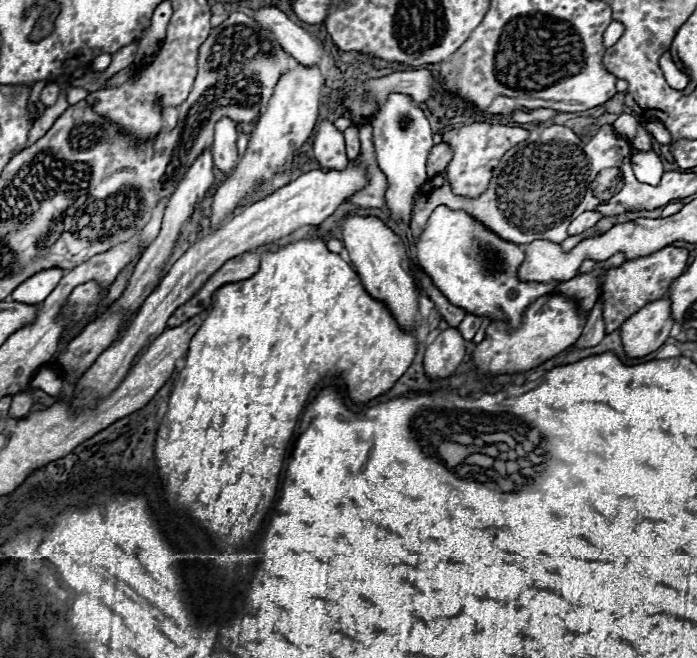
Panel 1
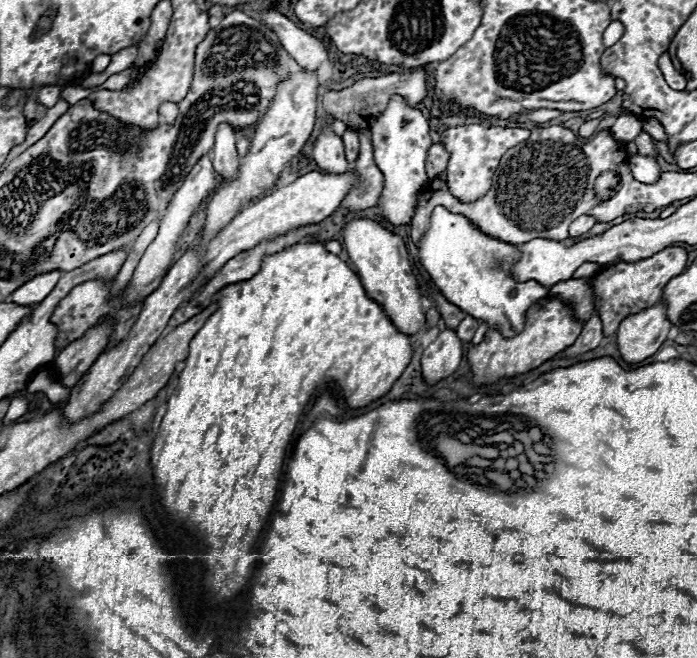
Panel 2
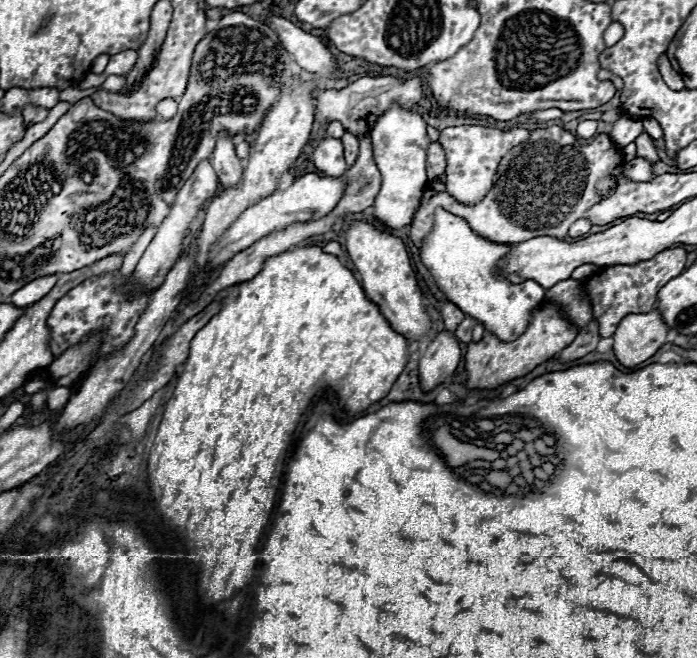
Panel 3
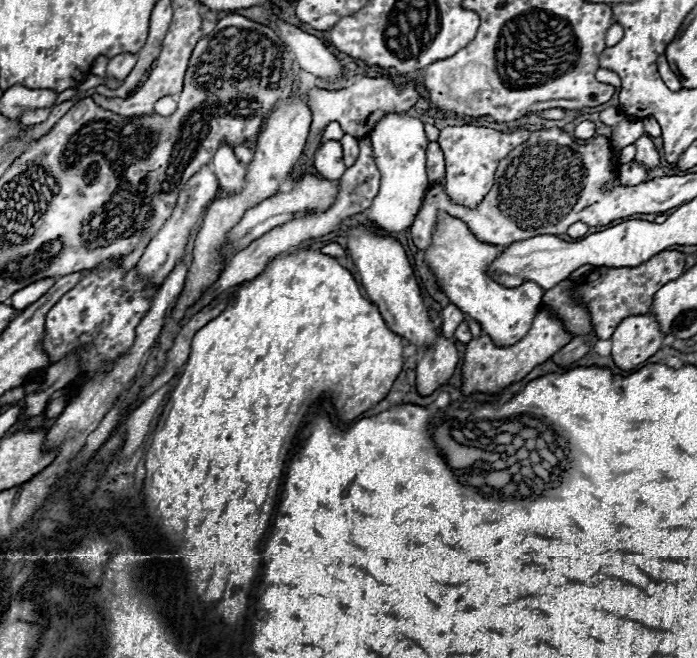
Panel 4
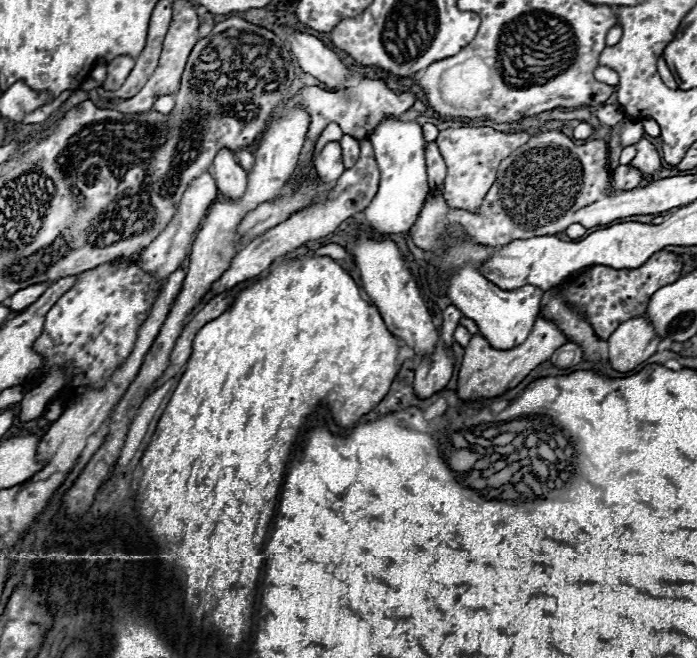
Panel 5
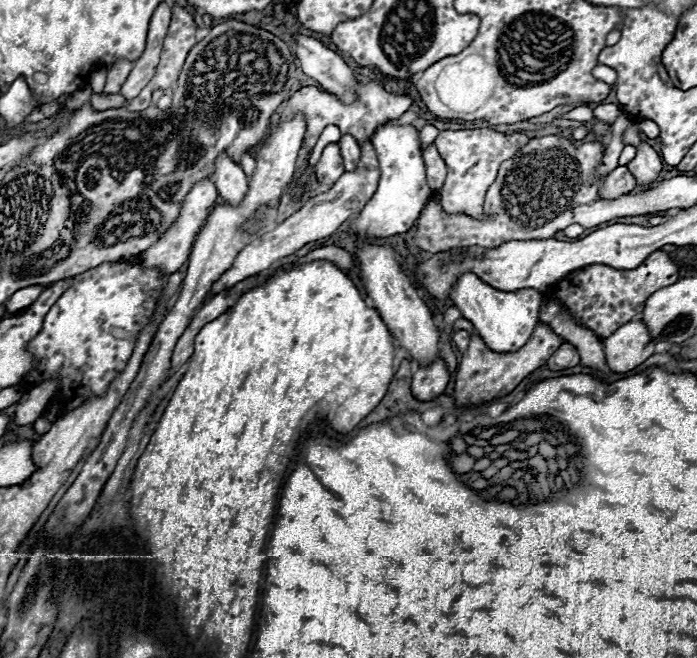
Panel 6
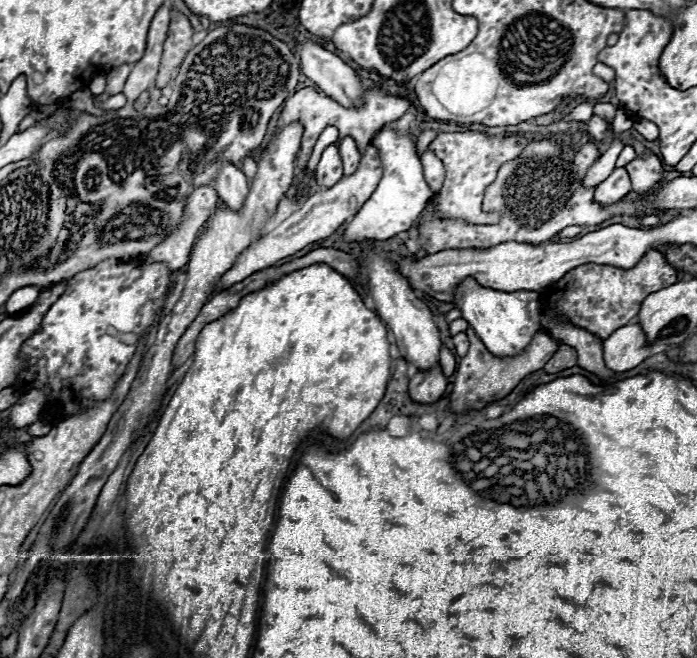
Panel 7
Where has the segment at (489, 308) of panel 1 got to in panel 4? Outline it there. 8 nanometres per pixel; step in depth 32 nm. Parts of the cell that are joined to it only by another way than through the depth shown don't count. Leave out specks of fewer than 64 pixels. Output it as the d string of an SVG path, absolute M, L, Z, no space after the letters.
M440 212L432 242L424 250L424 262L428 264L428 268L436 276L440 290L450 298L452 304L456 304L466 316L474 318L496 344L510 346L522 340L522 336L530 330L534 312L540 308L544 290L534 282L508 288L492 280L492 276L488 276L488 266L502 252L502 246L478 240L462 220Z

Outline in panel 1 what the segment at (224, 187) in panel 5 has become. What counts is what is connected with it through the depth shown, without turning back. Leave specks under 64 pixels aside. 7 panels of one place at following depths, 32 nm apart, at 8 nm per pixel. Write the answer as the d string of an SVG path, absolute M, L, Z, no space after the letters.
M224 116L222 120L216 122L212 158L214 158L214 166L220 168L224 174L230 174L234 170L234 164L238 164L236 136L238 136L238 128L234 120Z

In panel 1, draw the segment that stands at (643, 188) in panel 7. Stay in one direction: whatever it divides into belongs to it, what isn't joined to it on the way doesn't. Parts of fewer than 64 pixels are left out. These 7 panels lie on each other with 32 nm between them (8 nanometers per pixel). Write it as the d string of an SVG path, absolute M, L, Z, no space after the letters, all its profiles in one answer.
M638 126L638 132L632 138L632 144L636 146L636 150L652 150L652 136L646 132L644 126Z

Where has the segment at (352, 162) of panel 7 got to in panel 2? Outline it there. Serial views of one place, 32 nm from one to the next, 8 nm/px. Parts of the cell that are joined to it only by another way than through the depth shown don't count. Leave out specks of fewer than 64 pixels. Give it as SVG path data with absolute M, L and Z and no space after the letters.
M348 128L342 134L342 138L344 138L344 146L346 146L346 160L352 164L358 158L358 132Z

